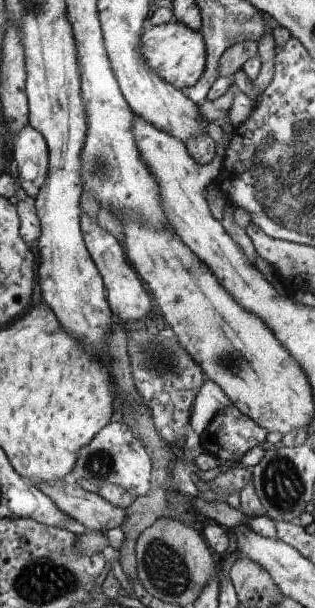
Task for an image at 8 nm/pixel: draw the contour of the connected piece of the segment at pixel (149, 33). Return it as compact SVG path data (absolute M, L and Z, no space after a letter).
M172 20L166 24L150 25L141 38L141 46L142 54L150 68L181 91L192 88L204 72L207 52L203 36L185 24Z

